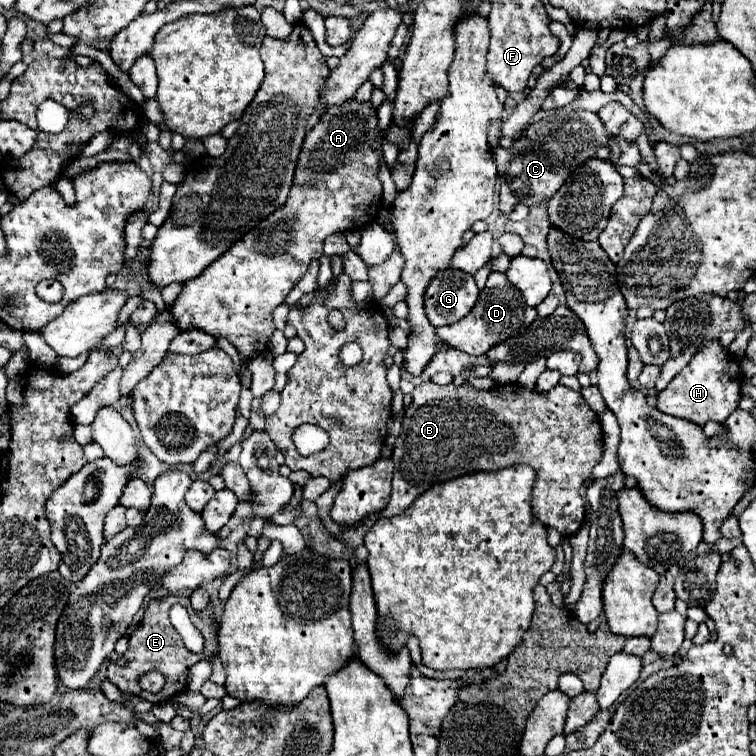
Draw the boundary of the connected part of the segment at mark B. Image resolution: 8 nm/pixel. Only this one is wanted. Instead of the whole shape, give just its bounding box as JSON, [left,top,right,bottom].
[382,382,602,536]

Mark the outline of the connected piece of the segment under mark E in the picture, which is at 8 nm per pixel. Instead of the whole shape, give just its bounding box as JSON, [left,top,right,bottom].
[106,594,218,704]

